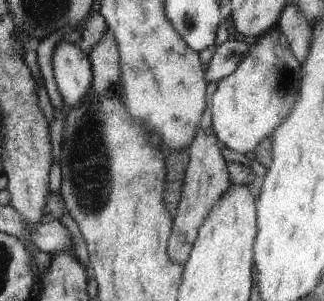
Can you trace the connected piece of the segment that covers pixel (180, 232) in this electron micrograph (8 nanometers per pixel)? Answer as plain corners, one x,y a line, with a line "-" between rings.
202,129
196,132
194,141
188,148
189,164
185,171
181,198
174,208
173,222
169,240
167,241
168,258
172,261
185,262
189,258
190,250
197,240
198,228
210,213
214,204
226,193
231,186
227,172
228,158
221,144
218,143
212,129

